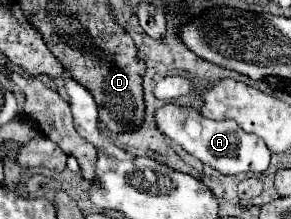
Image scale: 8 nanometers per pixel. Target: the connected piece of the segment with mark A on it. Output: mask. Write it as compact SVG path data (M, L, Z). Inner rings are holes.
M169 102L157 110L157 124L163 134L177 142L185 152L201 160L203 164L219 170L221 174L241 174L255 172L261 174L269 166L269 148L259 136L245 134L235 120L209 120L201 116L197 108L185 108Z

